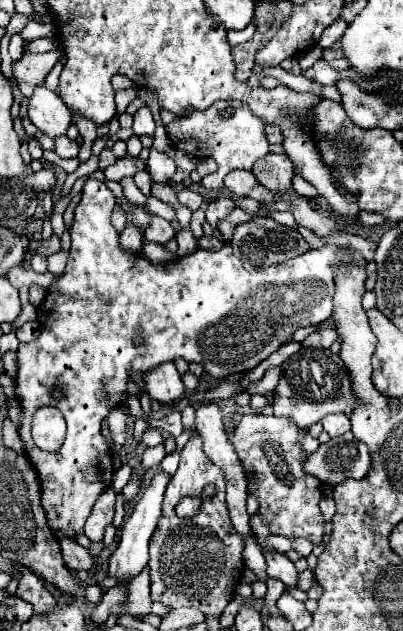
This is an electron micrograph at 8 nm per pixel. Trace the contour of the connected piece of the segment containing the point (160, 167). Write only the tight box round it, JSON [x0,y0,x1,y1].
[149,149,175,183]

